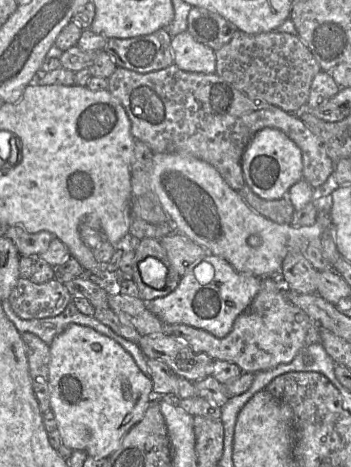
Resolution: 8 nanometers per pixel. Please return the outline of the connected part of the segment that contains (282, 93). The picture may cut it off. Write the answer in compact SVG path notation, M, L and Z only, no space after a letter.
M236 31L232 39L215 51L216 71L237 90L255 101L265 101L287 113L302 111L307 104L312 81L321 68L297 34Z

